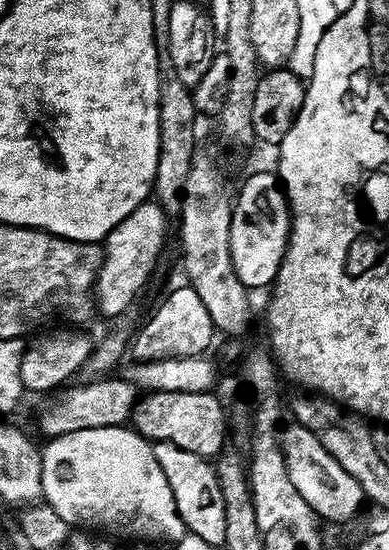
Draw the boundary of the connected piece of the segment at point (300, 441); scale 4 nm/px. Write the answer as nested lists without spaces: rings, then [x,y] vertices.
[[[292,425],[280,432],[279,442],[281,452],[287,465],[287,473],[291,473],[291,481],[295,489],[299,489],[299,497],[311,505],[311,509],[322,520],[330,519],[333,523],[345,523],[357,515],[361,506],[366,506],[367,500],[359,481],[319,445],[319,437],[313,431],[300,425]]]

